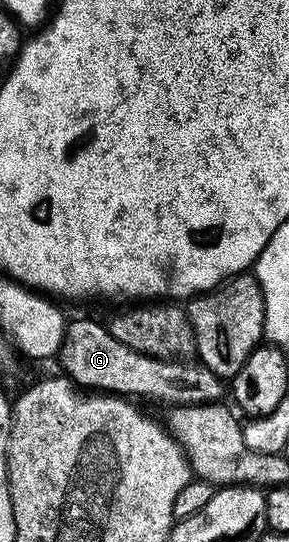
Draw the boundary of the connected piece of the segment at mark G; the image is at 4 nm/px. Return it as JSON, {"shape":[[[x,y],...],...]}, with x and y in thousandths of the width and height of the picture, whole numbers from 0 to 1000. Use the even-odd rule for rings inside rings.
{"shape":[[[242,587],[194,655],[194,668],[215,673],[211,688],[239,697],[260,714],[311,723],[349,723],[398,731],[464,731],[550,734],[606,749],[702,749],[723,742],[765,744],[772,699],[682,664],[606,664],[595,661],[529,661],[415,635],[388,620],[377,600],[336,594],[325,587]]]}

